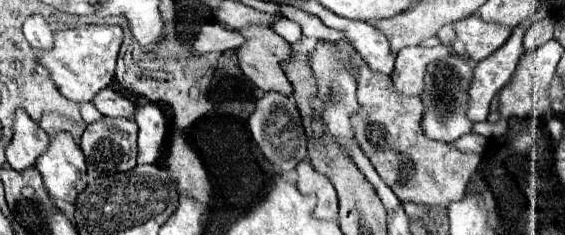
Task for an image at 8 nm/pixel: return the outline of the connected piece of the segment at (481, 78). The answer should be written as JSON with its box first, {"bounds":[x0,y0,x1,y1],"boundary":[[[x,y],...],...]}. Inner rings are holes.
{"bounds":[467,19,531,123],"boundary":[[[527,19],[527,23],[523,23],[521,27],[515,27],[505,45],[501,45],[495,53],[475,65],[467,107],[467,117],[473,123],[487,120],[493,97],[515,73],[515,67],[523,55],[523,39],[529,25],[531,21]]]}

